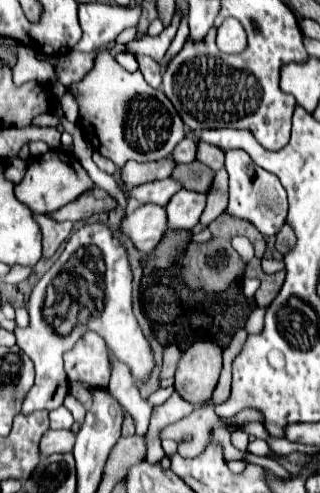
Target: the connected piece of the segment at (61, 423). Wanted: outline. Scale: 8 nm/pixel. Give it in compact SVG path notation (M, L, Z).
M67 407L53 409L49 413L49 419L51 419L51 429L71 429L71 425L73 425L73 415Z

